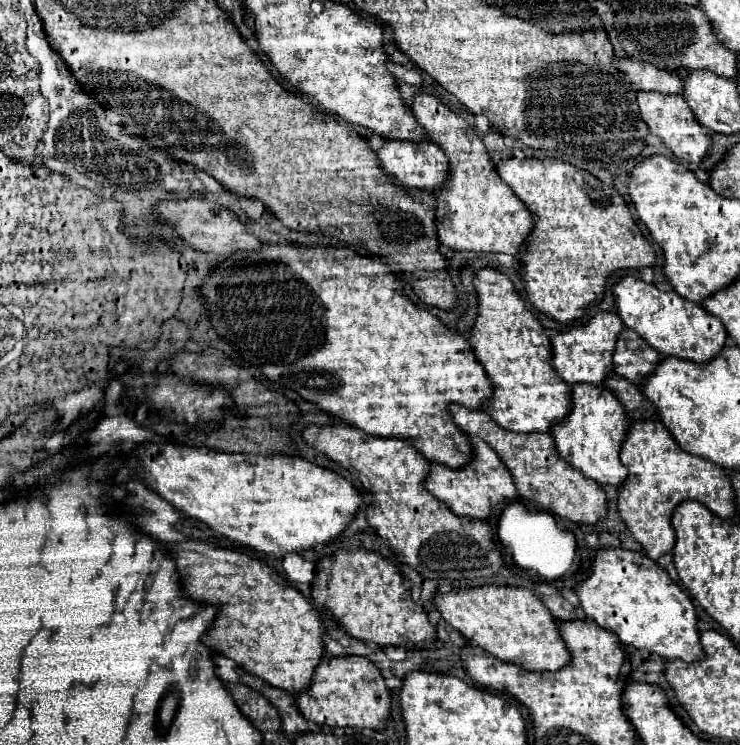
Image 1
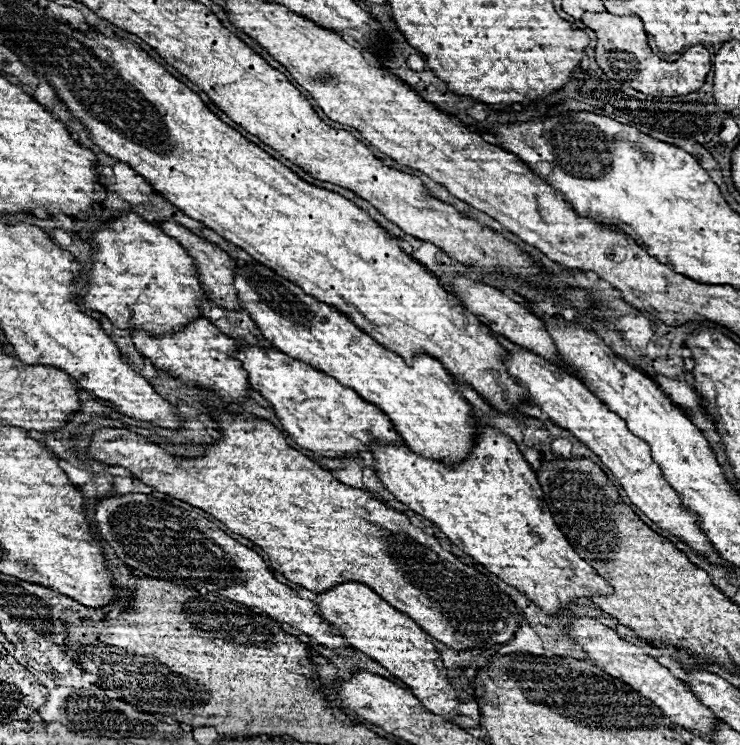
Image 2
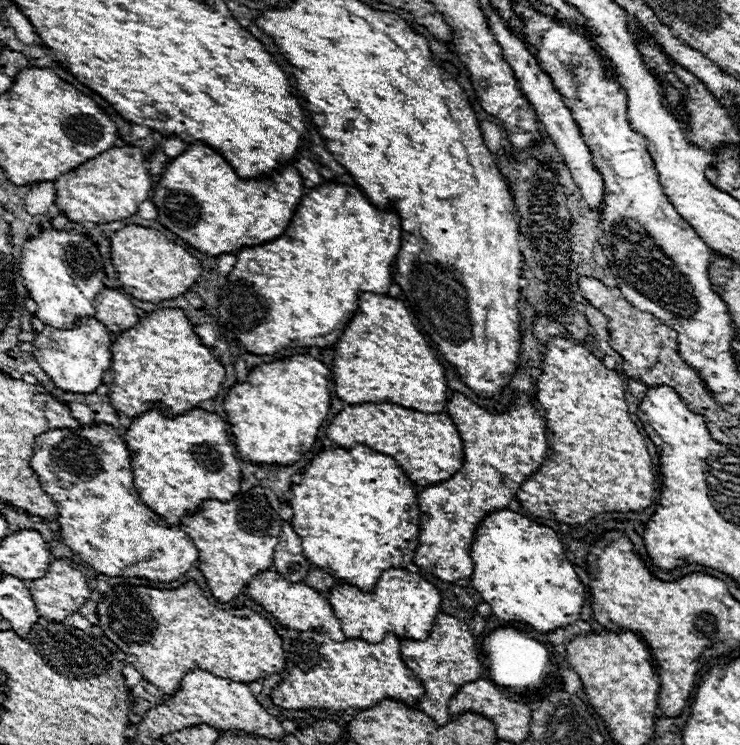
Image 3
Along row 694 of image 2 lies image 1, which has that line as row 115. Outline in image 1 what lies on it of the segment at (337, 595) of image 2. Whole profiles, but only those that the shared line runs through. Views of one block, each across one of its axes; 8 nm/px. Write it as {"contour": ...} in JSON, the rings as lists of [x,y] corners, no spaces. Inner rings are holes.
{"contour":[[[418,94],[412,106],[412,112],[416,120],[424,126],[430,140],[442,150],[446,150],[450,158],[450,182],[442,192],[436,192],[438,198],[438,214],[436,214],[436,226],[438,226],[438,238],[444,246],[452,250],[472,250],[472,252],[504,252],[510,256],[518,256],[518,252],[528,244],[528,238],[532,234],[532,212],[526,208],[526,204],[512,192],[512,188],[498,176],[496,164],[492,162],[482,138],[476,134],[474,126],[462,118],[458,118],[446,104],[442,104],[438,98],[430,94]]]}

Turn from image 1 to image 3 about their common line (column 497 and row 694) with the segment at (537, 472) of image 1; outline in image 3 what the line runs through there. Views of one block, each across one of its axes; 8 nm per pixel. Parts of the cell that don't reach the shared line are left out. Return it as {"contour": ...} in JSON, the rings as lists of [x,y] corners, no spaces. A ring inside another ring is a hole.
{"contour":[[[444,612],[436,616],[436,622],[428,634],[426,640],[400,640],[400,654],[406,666],[414,672],[414,676],[424,686],[424,696],[418,700],[418,710],[428,714],[434,722],[446,724],[452,716],[448,712],[448,700],[454,696],[454,690],[466,682],[474,682],[482,678],[482,664],[480,664],[480,652],[476,648],[476,640],[470,632],[470,628]]]}

